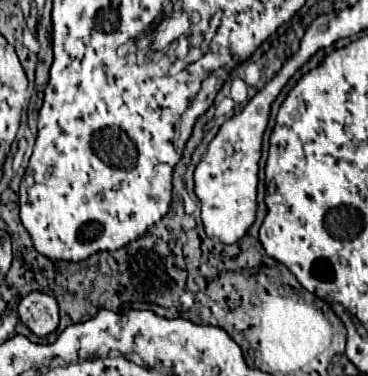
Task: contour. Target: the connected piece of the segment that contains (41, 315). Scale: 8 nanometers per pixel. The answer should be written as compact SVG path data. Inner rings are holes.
M31 291L29 295L21 297L17 311L19 319L39 337L49 335L59 325L57 301L47 293Z

